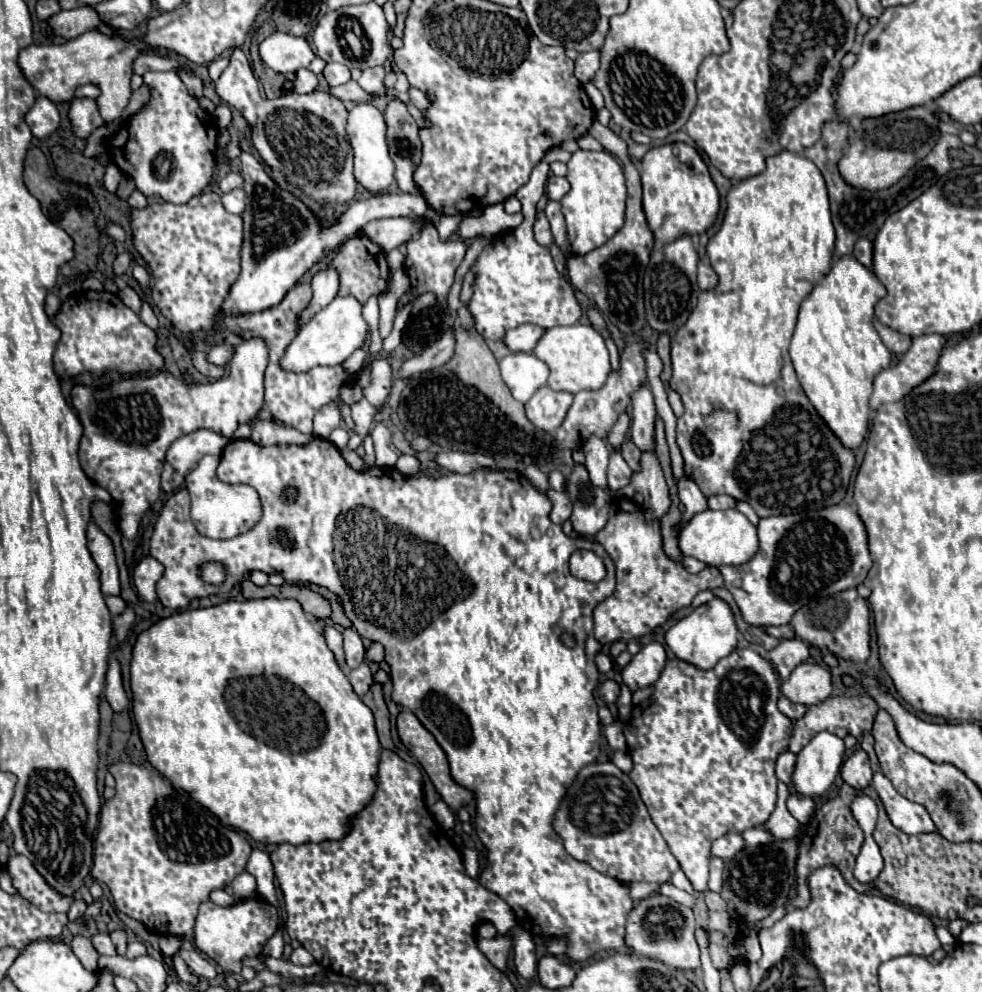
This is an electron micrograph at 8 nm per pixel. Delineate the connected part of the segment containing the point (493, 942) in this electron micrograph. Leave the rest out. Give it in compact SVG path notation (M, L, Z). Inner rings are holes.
M499 935L491 939L478 938L477 946L489 962L504 974L509 972L508 956L512 948L510 935Z

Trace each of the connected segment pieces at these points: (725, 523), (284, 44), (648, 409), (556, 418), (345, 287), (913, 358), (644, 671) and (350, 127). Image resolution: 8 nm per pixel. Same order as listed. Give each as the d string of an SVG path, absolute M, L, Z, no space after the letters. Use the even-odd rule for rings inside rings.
M727 509L727 511L701 511L697 513L685 529L679 533L679 549L683 555L695 557L703 561L705 565L711 567L721 567L721 565L743 565L747 563L755 551L759 549L759 539L757 539L757 527L751 525L751 521L739 513L737 509Z
M279 31L261 41L259 55L267 67L279 73L295 73L301 67L309 67L315 59L315 53L303 37L293 37Z
M641 385L637 391L631 393L631 405L633 405L633 415L631 415L631 439L641 451L653 449L655 443L655 403L653 403L653 393L649 385Z
M549 387L537 389L537 393L525 403L527 419L541 431L553 433L565 419L573 403L571 393L559 393Z
M355 235L347 239L347 243L341 245L341 249L335 253L333 261L327 267L339 273L339 295L351 295L363 305L371 295L381 295L383 291L387 291L389 265L385 261L385 251L365 235Z
M921 335L921 337L915 337L913 343L911 343L911 349L901 357L901 361L897 365L881 371L875 377L873 395L871 395L871 409L877 409L883 403L895 403L895 401L899 401L913 387L917 387L919 383L927 381L935 373L935 367L937 367L937 361L939 361L939 351L945 347L945 343L947 341L945 341L943 335Z
M653 641L649 645L641 647L641 651L637 655L633 655L629 665L621 671L623 683L629 687L631 693L653 685L659 679L663 667L665 667L665 661L667 661L667 657L665 657L663 645Z
M357 103L353 109L349 109L345 131L349 137L349 143L353 147L353 157L355 157L355 179L369 189L371 193L383 193L387 187L393 183L395 175L395 165L389 157L387 151L387 141L385 141L385 119L383 113L373 105L373 103Z

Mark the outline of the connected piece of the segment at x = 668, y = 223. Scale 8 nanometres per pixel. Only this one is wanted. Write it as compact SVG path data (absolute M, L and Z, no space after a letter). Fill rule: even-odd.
M673 143L647 151L641 159L641 183L643 211L655 241L671 243L679 235L701 235L713 227L719 213L719 193L707 165L693 147Z

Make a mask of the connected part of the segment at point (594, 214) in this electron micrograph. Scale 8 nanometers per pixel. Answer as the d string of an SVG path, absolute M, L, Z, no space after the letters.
M575 151L571 155L571 159L567 161L569 173L567 173L567 181L571 183L571 191L561 199L561 211L565 215L567 221L567 235L573 247L573 253L577 255L585 255L589 251L593 251L595 247L603 245L611 235L615 235L619 231L619 227L623 227L623 219L625 219L625 197L627 197L627 189L625 189L625 177L623 177L623 169L617 163L617 159L607 153L607 151Z

